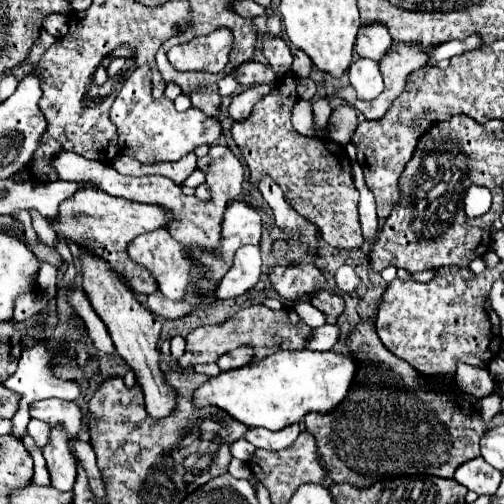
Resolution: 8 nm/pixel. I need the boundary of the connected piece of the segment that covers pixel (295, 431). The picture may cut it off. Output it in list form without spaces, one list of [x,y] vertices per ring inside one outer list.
[[[288,426],[284,430],[278,432],[270,432],[270,430],[260,430],[260,428],[248,428],[244,438],[256,446],[256,448],[264,448],[264,450],[282,450],[288,448],[300,434],[298,426]]]

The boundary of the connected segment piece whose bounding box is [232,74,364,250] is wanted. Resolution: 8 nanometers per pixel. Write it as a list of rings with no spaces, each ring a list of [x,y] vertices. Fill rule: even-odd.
[[[288,74],[268,98],[254,106],[244,122],[234,122],[232,136],[250,166],[250,178],[256,184],[260,174],[270,174],[284,190],[286,202],[300,216],[308,218],[330,246],[346,250],[361,248],[364,238],[359,223],[358,190],[352,182],[350,160],[342,146],[302,136],[292,128],[290,116],[296,100],[294,76]]]

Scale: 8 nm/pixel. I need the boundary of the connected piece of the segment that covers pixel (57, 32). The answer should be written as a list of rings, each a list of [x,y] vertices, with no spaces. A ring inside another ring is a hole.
[[[50,14],[44,18],[44,30],[48,30],[54,38],[64,38],[68,32],[68,24],[66,24],[66,16],[62,14]]]

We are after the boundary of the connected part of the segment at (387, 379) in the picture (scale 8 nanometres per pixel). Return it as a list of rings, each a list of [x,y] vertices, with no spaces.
[[[360,318],[358,326],[346,336],[350,356],[356,360],[356,382],[352,384],[346,398],[328,414],[308,414],[304,418],[306,430],[316,438],[318,454],[330,468],[328,478],[334,482],[348,482],[356,488],[368,488],[376,480],[400,474],[432,474],[440,478],[452,478],[456,468],[480,456],[480,438],[494,426],[484,424],[480,418],[480,406],[472,406],[474,412],[466,414],[454,392],[434,388],[422,374],[418,374],[408,362],[392,356],[380,342],[374,322]]]

